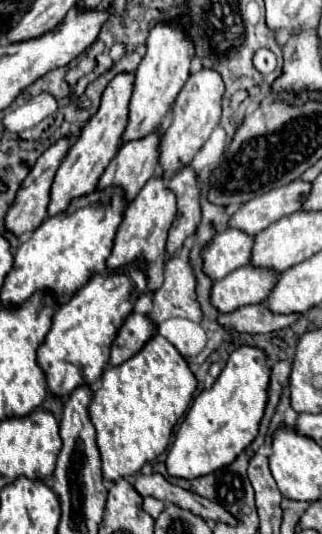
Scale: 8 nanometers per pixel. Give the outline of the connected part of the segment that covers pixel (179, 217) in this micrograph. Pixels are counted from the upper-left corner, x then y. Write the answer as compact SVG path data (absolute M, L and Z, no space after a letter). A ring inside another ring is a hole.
M190 166L182 168L174 178L166 180L166 188L176 194L176 220L166 240L166 254L172 256L200 224L200 190L196 184L196 174Z

